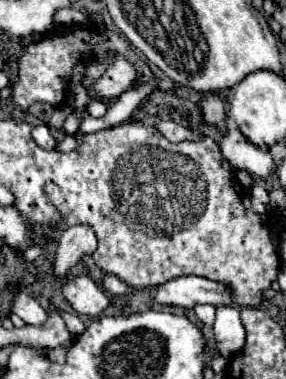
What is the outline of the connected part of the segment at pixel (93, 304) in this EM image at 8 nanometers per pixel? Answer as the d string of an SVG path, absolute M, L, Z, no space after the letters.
M79 275L77 279L67 281L61 291L71 307L81 315L97 317L109 305L109 297L89 275Z

